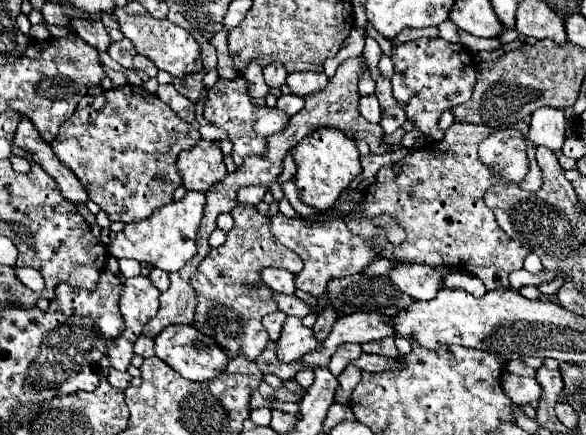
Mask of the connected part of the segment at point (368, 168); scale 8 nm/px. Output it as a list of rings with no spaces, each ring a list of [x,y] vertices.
[[[399,148],[395,152],[387,152],[387,154],[367,154],[361,158],[361,166],[363,166],[363,172],[359,174],[348,186],[349,189],[356,189],[361,178],[373,178],[377,174],[377,170],[385,164],[393,164],[393,162],[399,162],[403,160],[411,150],[407,148]]]

